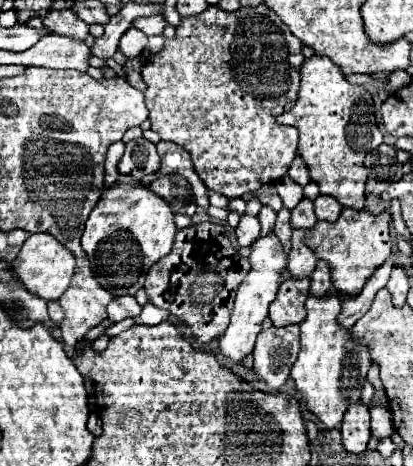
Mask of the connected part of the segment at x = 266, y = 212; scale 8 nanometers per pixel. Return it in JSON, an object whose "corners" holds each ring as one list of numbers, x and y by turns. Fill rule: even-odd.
{"corners":[[262,206,260,214,258,214,258,220,262,224,262,236,268,236,274,228,274,220,276,220,276,212,270,208,270,206]]}

